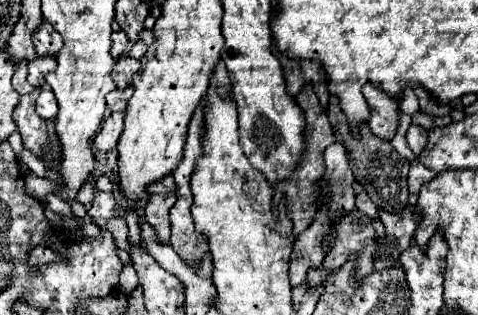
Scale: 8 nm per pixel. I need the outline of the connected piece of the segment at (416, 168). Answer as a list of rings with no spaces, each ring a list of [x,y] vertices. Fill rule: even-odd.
[[[414,159],[414,161],[410,163],[410,175],[408,175],[410,195],[418,195],[420,185],[422,185],[422,183],[426,183],[426,181],[430,181],[434,175],[436,175],[434,171],[430,171],[430,169],[422,167],[422,163],[418,163],[418,159]]]

